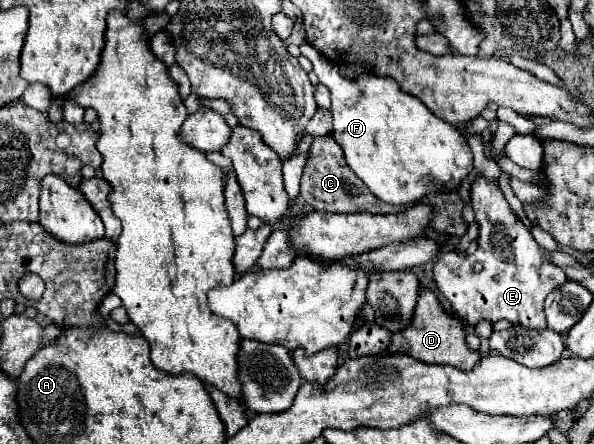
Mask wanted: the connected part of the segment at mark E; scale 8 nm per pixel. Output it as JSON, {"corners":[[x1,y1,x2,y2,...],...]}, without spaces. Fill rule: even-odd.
{"corners":[[475,178,471,186,471,206,479,224,475,254,467,258,441,254,433,268,433,280,441,294,449,300,453,316,471,328,481,320,491,324,509,320,511,324,521,324,523,328,545,330,543,302,549,292,569,282,567,274,549,260,547,252,511,212,499,186,493,186,483,178],[473,264,481,264,483,270,473,274]]}

